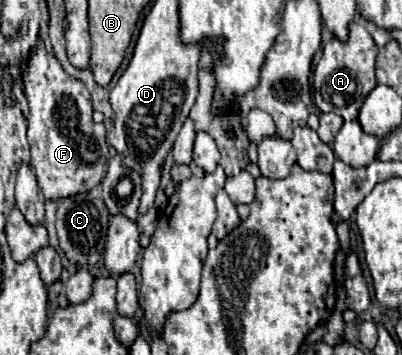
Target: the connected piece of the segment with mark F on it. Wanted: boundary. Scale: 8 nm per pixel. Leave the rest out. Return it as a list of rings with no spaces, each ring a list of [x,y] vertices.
[[[38,40],[24,68],[24,94],[30,106],[28,142],[32,148],[32,166],[44,198],[58,202],[90,192],[106,174],[106,130],[104,124],[92,122],[92,104],[86,86],[62,70],[60,62],[46,52],[42,40]]]

